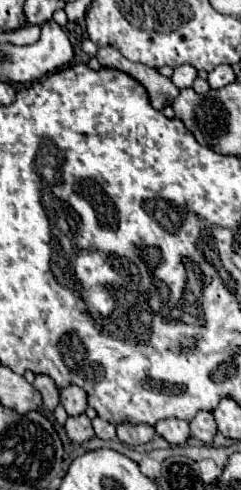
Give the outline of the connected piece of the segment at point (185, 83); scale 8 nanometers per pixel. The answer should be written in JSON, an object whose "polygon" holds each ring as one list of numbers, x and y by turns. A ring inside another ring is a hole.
{"polygon":[[180,65,174,69,172,73,172,83,178,87,178,89,186,89,186,87,192,87,192,81,196,77,196,69,190,67,190,65]]}

